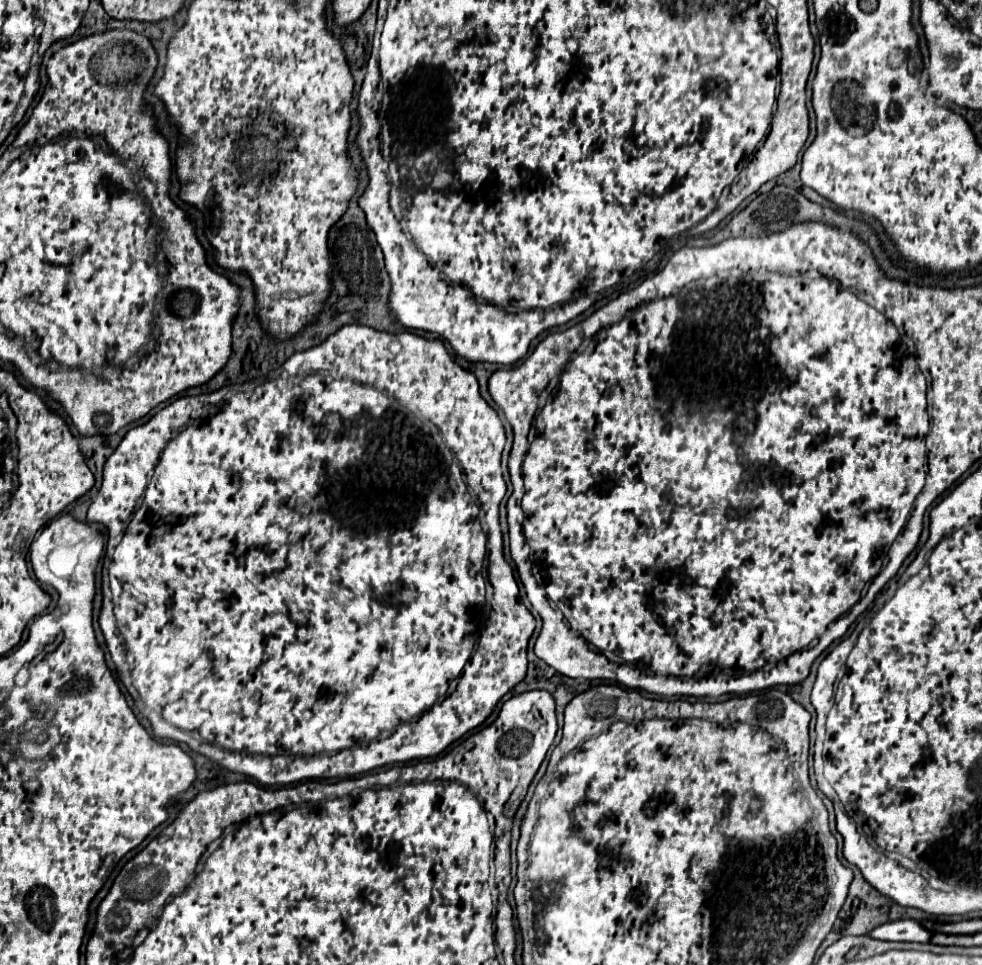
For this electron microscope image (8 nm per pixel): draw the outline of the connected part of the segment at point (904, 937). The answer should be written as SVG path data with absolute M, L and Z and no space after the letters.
M896 920L882 924L868 932L874 940L892 940L892 942L928 942L930 932L920 926L916 920Z

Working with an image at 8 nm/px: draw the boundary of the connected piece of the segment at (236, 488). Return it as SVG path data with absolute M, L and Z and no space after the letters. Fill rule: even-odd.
M348 324L348 326L344 326L344 328L340 328L340 330L338 330L338 332L336 332L336 334L332 334L332 336L330 336L330 338L328 338L328 340L326 340L326 342L322 342L322 344L320 344L320 346L314 346L314 348L310 348L310 350L304 350L304 352L298 352L298 354L294 354L294 356L292 356L292 358L290 358L290 360L288 360L288 362L286 362L286 364L284 364L284 366L282 366L282 368L280 368L280 370L282 370L282 374L286 374L286 372L288 372L288 374L300 374L300 376L290 376L290 378L284 378L284 376L278 376L278 378L272 378L272 380L266 380L266 382L264 382L264 384L260 384L260 386L256 386L256 388L252 388L252 390L242 390L242 392L236 392L236 394L232 394L232 396L230 396L230 390L232 390L232 388L233 388L233 385L229 385L229 386L224 386L224 388L221 388L221 389L220 389L220 390L218 390L218 392L212 392L212 394L202 394L202 396L186 396L186 398L178 398L178 400L176 400L176 402L172 402L172 404L170 404L170 406L166 406L166 408L164 408L164 410L160 410L160 412L158 412L158 414L156 414L156 416L154 416L154 418L152 418L152 420L150 420L150 422L146 422L146 424L142 424L142 426L136 426L136 428L132 428L132 430L130 430L130 432L128 432L128 434L126 434L126 436L124 436L124 438L122 438L122 442L120 442L120 446L118 446L118 450L116 450L116 452L114 452L114 454L112 454L112 456L110 456L110 458L108 458L108 460L106 460L106 464L104 464L104 480L102 480L102 486L100 486L100 492L98 492L98 496L96 496L96 498L94 498L94 500L92 500L92 504L90 504L90 508L88 508L88 522L100 522L100 524L104 524L104 526L106 526L106 528L108 528L108 541L107 541L107 545L106 545L106 556L105 556L105 557L106 557L106 558L107 558L107 559L108 559L108 560L111 560L111 558L112 558L112 556L113 556L113 553L114 553L114 558L112 558L112 564L110 564L110 582L108 582L108 584L104 584L104 586L102 586L102 590L104 590L104 606L102 606L102 614L104 614L104 616L106 616L106 620L104 620L104 622L100 622L100 628L102 628L102 624L106 624L106 626L114 626L114 622L116 622L116 620L118 620L118 630L116 630L116 628L102 628L102 633L103 633L103 636L106 636L106 642L108 642L108 650L110 650L110 654L112 654L112 660L113 660L113 662L114 662L114 664L115 664L115 665L116 665L116 668L118 668L118 672L120 672L120 680L122 680L122 682L124 682L124 684L126 684L126 680L128 680L128 684L126 684L126 685L127 685L127 686L126 686L126 688L127 688L127 691L128 691L128 693L129 693L129 695L130 695L130 696L131 696L131 697L132 697L132 698L134 698L134 699L136 699L136 700L138 700L138 702L142 702L142 700L144 700L144 702L146 702L146 704L148 704L148 706L150 706L150 709L146 709L146 710L147 710L147 711L148 711L148 712L149 712L149 714L146 714L146 717L147 717L147 718L148 718L148 719L149 719L149 720L150 720L150 722L151 722L151 726L152 726L152 729L153 729L153 730L152 730L152 731L153 731L153 734L154 734L154 736L160 736L160 738L168 738L168 740L174 740L174 742L182 742L182 744L186 744L186 746L188 746L188 748L192 748L192 750L196 750L196 752L200 752L200 754L204 754L204 756L208 756L208 758L212 758L212 760L218 760L218 762L220 762L220 764L222 764L222 766L224 766L224 768L228 768L228 770L232 770L232 772L240 772L240 774L246 774L246 776L250 776L250 778L254 778L254 780L258 780L258 782L262 782L262 784L266 784L266 786L276 786L276 784L278 784L278 786L284 786L284 784L294 784L294 782L302 782L302 781L306 781L306 780L314 780L314 779L320 779L320 778L336 778L336 776L342 776L342 778L346 778L346 776L356 776L356 774L364 774L364 772L368 772L368 770L374 770L374 768L380 768L380 766L388 766L388 764L398 764L398 762L408 762L408 760L414 760L414 758L428 758L428 756L436 756L436 754L440 754L440 752L442 752L442 750L444 750L444 748L446 748L446 746L448 746L448 744L450 744L450 742L454 742L454 740L458 740L458 738L460 738L460 736L464 736L464 734L466 734L466 732L470 732L470 730L474 730L474 728L478 728L478 726L480 726L480 724L482 724L482 722L484 722L484 720L486 720L486 718L488 718L488 716L490 716L490 714L492 714L492 710L494 710L494 708L496 708L496 704L498 704L498 702L500 702L500 698L502 698L502 696L504 696L504 694L506 694L506 692L510 692L510 690L512 690L512 688L514 688L514 686L516 686L516 684L518 684L518 682L522 682L522 680L524 680L524 676L526 676L526 664L528 664L528 660L526 660L526 646L528 646L528 640L530 640L530 636L532 636L532 632L534 632L534 626L536 626L536 620L534 620L534 616L532 616L532 614L530 614L530 612L528 612L528 610L526 610L526 606L524 606L524 604L522 604L522 602L520 602L520 596L518 596L518 584L516 584L516 580L514 580L514 572L512 572L512 568L510 568L510 564L508 564L508 562L506 562L506 558L504 558L504 552L502 552L502 532L500 532L500 524L498 524L498 504L500 504L500 500L502 500L502 498L504 498L504 494L506 494L506 484L504 484L504 478L502 478L502 470L500 470L500 454L502 454L502 450L504 450L504 442L506 442L506 436L504 436L504 428L502 428L502 422L500 422L500 420L498 420L498 414L496 414L496 410L494 410L494 408L490 408L490 406L488 406L488 404L486 404L486 402L484 402L484 400L482 400L482 396L480 396L480 392L478 392L478 380L476 380L476 376L474 376L474 374L472 374L472 372L466 372L466 370L464 370L464 368L462 368L462 366L460 366L460 364L456 364L456 362L454 362L454 360L452 360L452 358L450 358L450 356L448 356L448 352L446 352L446 348L444 348L444 346L442 346L442 342L438 342L438 340L424 340L424 338L420 338L420 336L414 336L414 334L410 334L410 332L400 332L400 334L390 334L390 332L380 332L380 330L374 330L374 328L368 328L368 326L360 326L360 324ZM328 372L336 372L336 376L340 376L340 378L332 378L332 376L324 376L324 374L328 374ZM468 488L470 488L470 492L472 492L472 494L474 494L474 496L476 496L476 498L478 498L478 502L480 502L480 508L482 508L482 510L484 510L484 522L486 522L486 526L488 526L488 532L486 532L486 534L488 534L488 560L486 560L486 561L485 561L485 565L484 565L484 567L483 567L483 573L484 573L484 574L485 574L485 578L486 578L486 580L487 580L487 583L486 583L486 582L484 582L484 576L482 576L482 564L484 564L484 556L486 556L486 534L484 534L484 532L482 532L482 526L480 526L480 520L478 520L478 512L480 512L480 508L478 508L478 504L476 504L476 500L474 500L474 496L472 496L472 494L470 494L470 492L468 492ZM458 676L460 676L460 680L458 680L458 686L456 686L456 690L454 690L454 692L452 692L452 694L450 694L450 696L448 696L448 698L446 698L446 700L444 700L444 702L440 702L440 704L436 704L436 702L438 702L438 700L440 700L440 698L442 698L442 696L444 696L444 694L446 694L446 690L448 690L448 686L450 686L450 682L452 682L452 680L456 680L456 678L458 678ZM242 750L284 750L284 752L278 752L278 754L274 754L274 752L242 752Z

